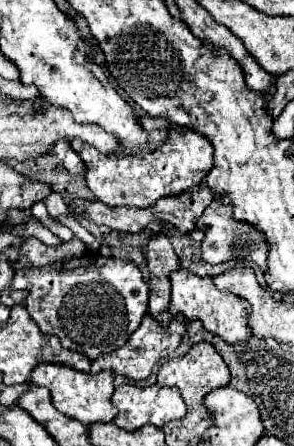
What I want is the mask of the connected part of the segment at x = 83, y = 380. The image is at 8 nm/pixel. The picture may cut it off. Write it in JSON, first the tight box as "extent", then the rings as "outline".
{"extent":[31,362,117,426],"outline":[[[39,362],[31,372],[31,380],[37,386],[49,388],[53,406],[65,416],[79,420],[85,426],[95,422],[113,422],[113,418],[117,416],[117,408],[111,404],[111,394],[115,390],[113,378],[115,378],[113,372],[87,374],[87,372],[73,370],[69,366],[65,368],[65,364],[53,364],[53,362]]]}

